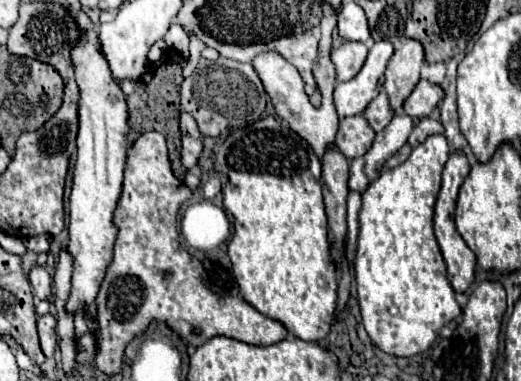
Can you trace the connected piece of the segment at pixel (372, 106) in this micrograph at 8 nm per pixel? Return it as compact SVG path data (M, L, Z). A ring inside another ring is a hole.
M380 90L380 94L366 106L364 110L364 118L368 120L368 124L372 126L374 132L380 132L388 126L388 122L392 120L394 112L388 104L388 94L384 90Z

